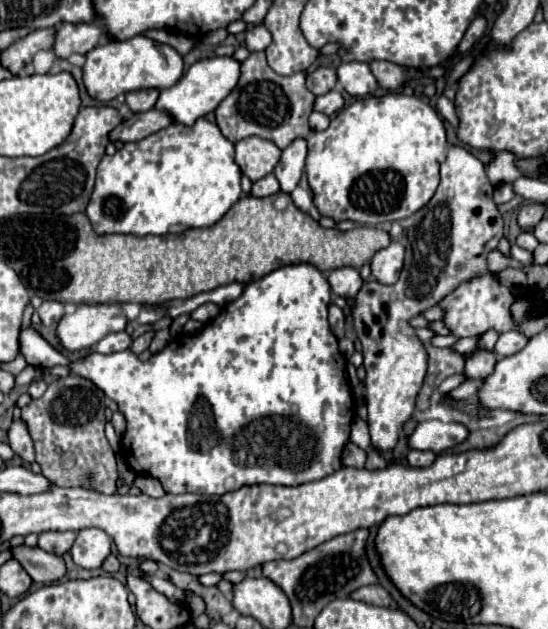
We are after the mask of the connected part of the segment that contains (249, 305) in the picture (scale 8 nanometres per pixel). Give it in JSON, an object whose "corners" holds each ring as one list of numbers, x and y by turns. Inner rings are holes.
{"corners":[[296,264,296,266,284,266,278,268,270,274,266,274,264,278,250,282,242,296,238,296,236,300,228,302,226,308,214,318,210,320,200,332,196,334,182,334,178,338,174,338,164,350,156,352,150,360,140,362,136,354,132,354,132,350,124,350,124,352,116,352,116,354,88,354,84,358,78,358,76,362,70,362,68,358,58,352,56,348,52,348,42,334,28,326,20,332,20,352,26,358,28,364,36,366,36,368,50,368,50,366,70,366,72,374,84,376,88,380,92,380,108,398,112,398,118,404,118,410,124,414,126,418,126,432,122,436,122,450,124,450,124,458,126,464,138,472,138,474,150,474,152,478,162,482,164,492,170,494,182,494,182,492,192,492,192,494,226,494,230,490,238,490,240,486,246,484,276,484,276,486,298,486,298,484,306,484,306,482,314,482,320,478,330,476,332,472,336,472,340,468,340,454,342,448,348,444,350,440,350,424,354,420,354,402,352,402,352,390,348,380,344,378,344,370,346,370,346,358,340,354,338,350,338,340,332,334,330,326,328,326,328,304,330,304,330,284,328,280,320,274,318,268,314,268,312,264],[102,364,118,364,116,368,112,368,108,372,108,376,102,380],[326,432,326,454,322,458,322,454,318,452,318,438,320,434]]}

